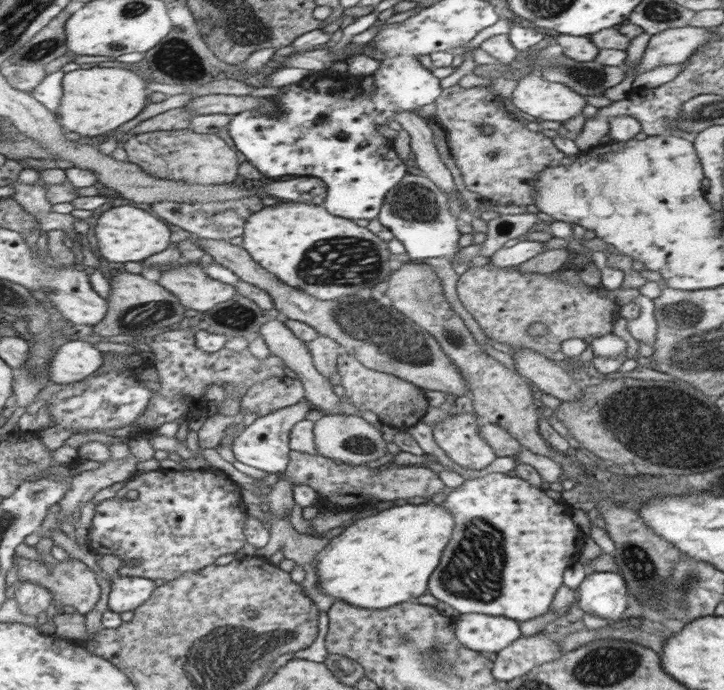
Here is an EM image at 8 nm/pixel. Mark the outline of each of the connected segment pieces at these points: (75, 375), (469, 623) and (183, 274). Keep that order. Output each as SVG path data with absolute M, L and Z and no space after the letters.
M89 336L89 340L87 338L81 338L81 340L75 338L75 340L71 340L57 349L55 357L50 360L49 376L57 384L70 385L95 374L103 364L103 357L104 353L93 346L93 337Z
M479 613L457 616L457 640L469 650L499 653L519 638L517 621L501 615Z
M195 264L161 272L155 281L175 295L186 309L198 312L229 301L235 294L234 287L209 278Z

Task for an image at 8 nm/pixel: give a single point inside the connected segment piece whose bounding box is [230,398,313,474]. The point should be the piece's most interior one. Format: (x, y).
(263, 444)

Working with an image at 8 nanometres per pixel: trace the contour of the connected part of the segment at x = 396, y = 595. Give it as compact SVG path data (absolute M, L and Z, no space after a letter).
M433 503L393 505L368 517L357 519L331 538L329 544L325 544L311 560L317 573L317 587L321 593L333 597L333 600L339 599L349 605L366 609L387 608L400 604L401 601L420 597L425 592L425 582L429 574L439 564L441 550L451 538L453 522L453 513L449 509Z

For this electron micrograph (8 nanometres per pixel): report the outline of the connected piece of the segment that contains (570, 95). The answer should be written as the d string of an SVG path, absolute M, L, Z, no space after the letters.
M538 73L519 78L510 96L511 106L528 119L553 120L563 123L581 113L584 97L557 82L545 82Z

